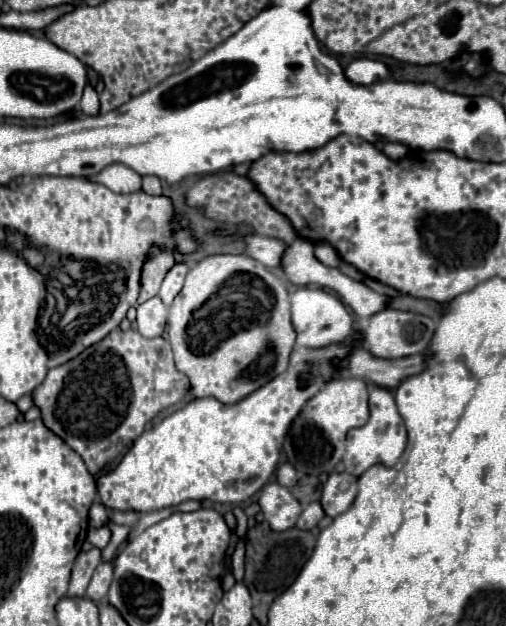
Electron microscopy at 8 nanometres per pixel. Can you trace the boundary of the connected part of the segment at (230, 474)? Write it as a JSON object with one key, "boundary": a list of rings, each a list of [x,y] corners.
{"boundary":[[[353,332],[347,340],[339,344],[331,344],[317,350],[303,350],[295,348],[291,352],[289,368],[245,396],[237,404],[223,404],[217,398],[197,398],[189,402],[185,408],[173,412],[167,416],[159,426],[153,426],[151,430],[145,430],[131,450],[123,456],[119,466],[105,476],[97,480],[97,494],[105,508],[111,510],[137,510],[137,512],[151,512],[159,508],[177,506],[185,500],[213,500],[213,502],[227,502],[227,504],[239,504],[251,498],[255,492],[259,492],[269,476],[275,472],[281,446],[285,442],[285,436],[293,424],[293,420],[303,410],[305,402],[321,390],[321,386],[337,376],[341,376],[343,366],[335,366],[333,362],[345,360],[361,342],[361,334]]]}

